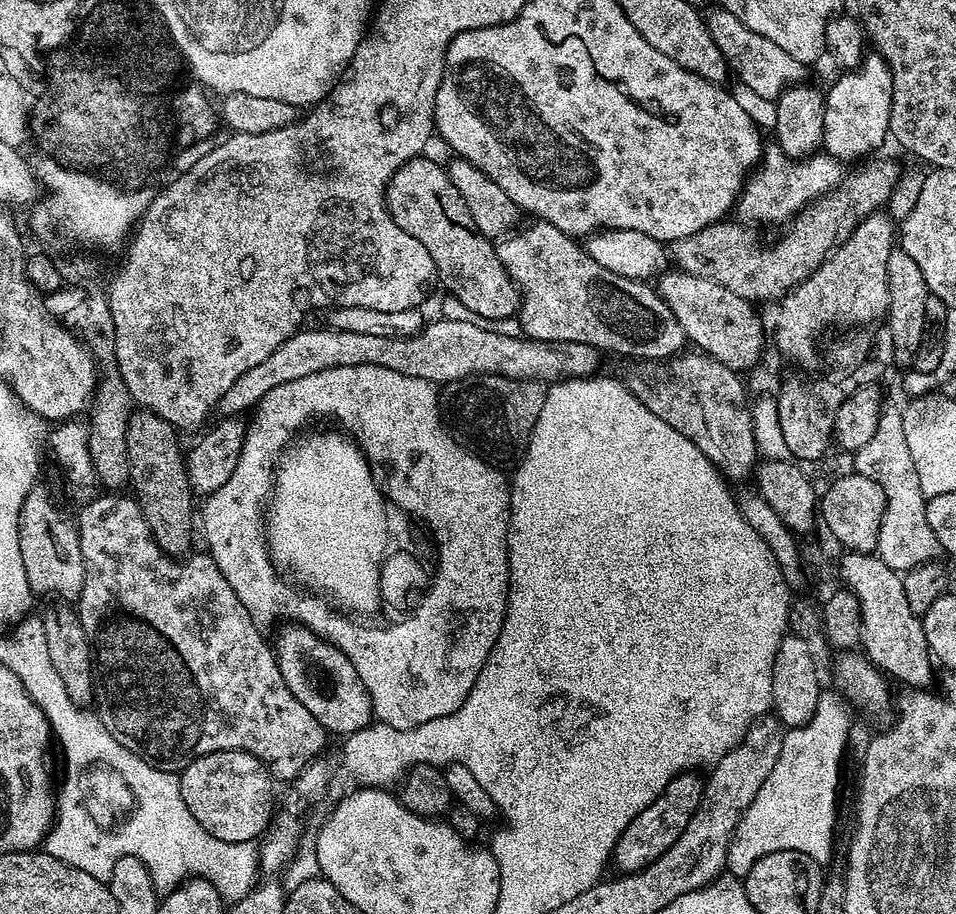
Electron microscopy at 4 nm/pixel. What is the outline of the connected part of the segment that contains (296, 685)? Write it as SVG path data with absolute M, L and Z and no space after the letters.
M291 622L274 639L276 665L282 674L282 682L290 688L290 694L318 718L325 733L337 732L340 738L357 732L373 723L372 703L366 686L362 686L360 672L354 670L352 658L342 654L341 648L318 638L309 628Z

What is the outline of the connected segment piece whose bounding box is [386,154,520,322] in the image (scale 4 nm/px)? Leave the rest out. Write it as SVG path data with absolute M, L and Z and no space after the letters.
M416 156L389 178L388 212L406 234L418 238L430 250L439 283L452 291L453 298L468 311L465 313L484 322L508 320L511 316L513 319L520 311L520 292L506 274L496 253L496 244L474 226L470 210L466 210L466 202L458 194L458 186L450 182L447 167L426 157Z

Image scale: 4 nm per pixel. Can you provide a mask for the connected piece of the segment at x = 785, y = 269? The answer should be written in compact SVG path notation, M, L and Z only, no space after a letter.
M876 159L861 163L861 168L853 176L852 173L847 175L836 189L803 208L787 225L788 233L778 237L769 248L763 248L752 233L755 231L743 223L711 224L698 230L698 234L690 234L690 238L682 238L671 245L670 256L675 267L691 276L726 286L730 294L738 294L738 298L749 302L783 300L803 280L810 278L810 274L814 274L814 270L818 270L836 249L841 248L867 216L881 211L891 200L902 168L892 160Z

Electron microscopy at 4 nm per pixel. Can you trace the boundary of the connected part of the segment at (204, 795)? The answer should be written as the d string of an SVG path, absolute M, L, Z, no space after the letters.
M238 750L211 752L185 764L179 778L186 810L198 818L202 830L214 834L214 838L222 842L250 844L259 841L274 820L274 780L264 763L254 758L254 754Z

